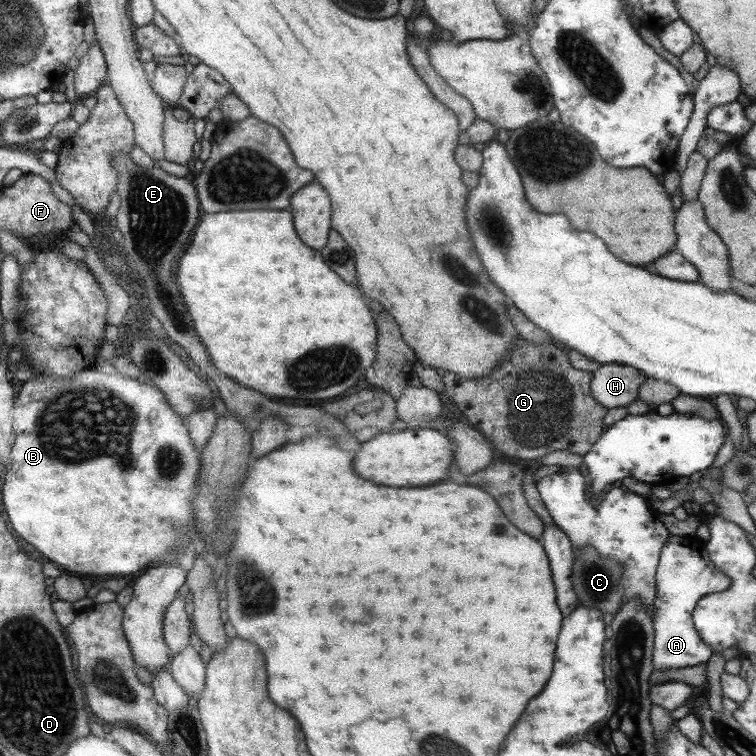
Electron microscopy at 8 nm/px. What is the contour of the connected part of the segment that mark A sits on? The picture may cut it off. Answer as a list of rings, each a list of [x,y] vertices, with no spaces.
[[[670,536],[670,540],[662,547],[659,565],[657,566],[655,582],[656,587],[656,611],[654,611],[653,625],[655,628],[655,641],[653,646],[652,666],[653,671],[660,669],[676,669],[698,666],[707,663],[712,656],[712,648],[702,642],[700,634],[695,628],[692,613],[706,594],[722,592],[731,585],[731,580],[710,561],[707,548],[695,536]]]

